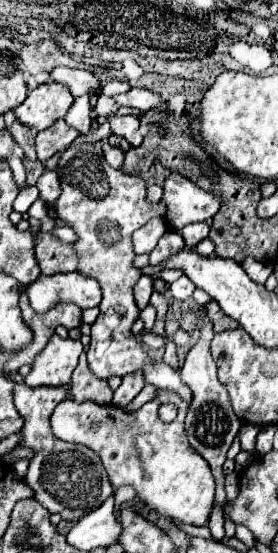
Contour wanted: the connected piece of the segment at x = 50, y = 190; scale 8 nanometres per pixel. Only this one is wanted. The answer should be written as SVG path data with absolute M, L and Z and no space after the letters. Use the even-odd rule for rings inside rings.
M54 170L50 172L44 172L38 182L36 182L36 188L40 190L40 200L44 200L46 204L52 204L58 200L60 196L60 182L58 182L58 174Z

